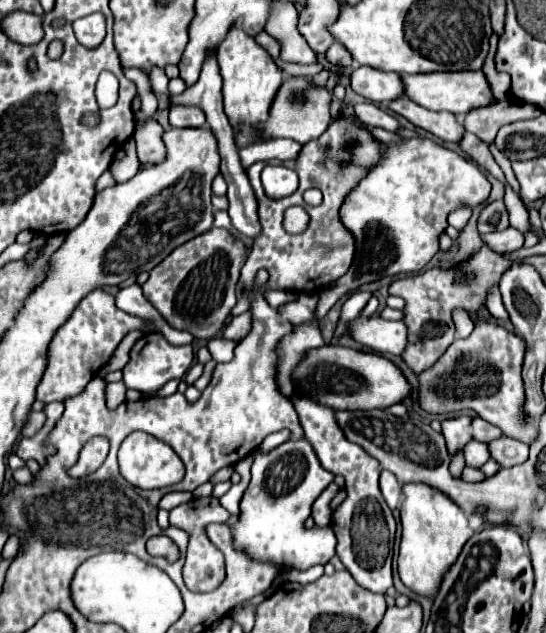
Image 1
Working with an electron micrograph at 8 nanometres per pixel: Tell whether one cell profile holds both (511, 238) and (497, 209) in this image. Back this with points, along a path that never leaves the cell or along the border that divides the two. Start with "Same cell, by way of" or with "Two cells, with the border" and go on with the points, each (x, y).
Two cells, with the border (481, 236), (495, 232), (502, 232), (511, 226)

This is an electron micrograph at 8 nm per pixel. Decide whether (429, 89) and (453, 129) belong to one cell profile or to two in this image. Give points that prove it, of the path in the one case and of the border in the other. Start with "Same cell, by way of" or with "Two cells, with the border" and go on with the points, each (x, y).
Two cells, with the border (406, 96), (430, 111), (449, 111), (462, 121)

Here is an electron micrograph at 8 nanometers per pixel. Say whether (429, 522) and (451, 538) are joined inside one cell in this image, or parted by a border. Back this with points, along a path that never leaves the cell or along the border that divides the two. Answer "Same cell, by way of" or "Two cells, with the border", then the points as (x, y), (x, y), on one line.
Same cell, by way of (443, 525)

